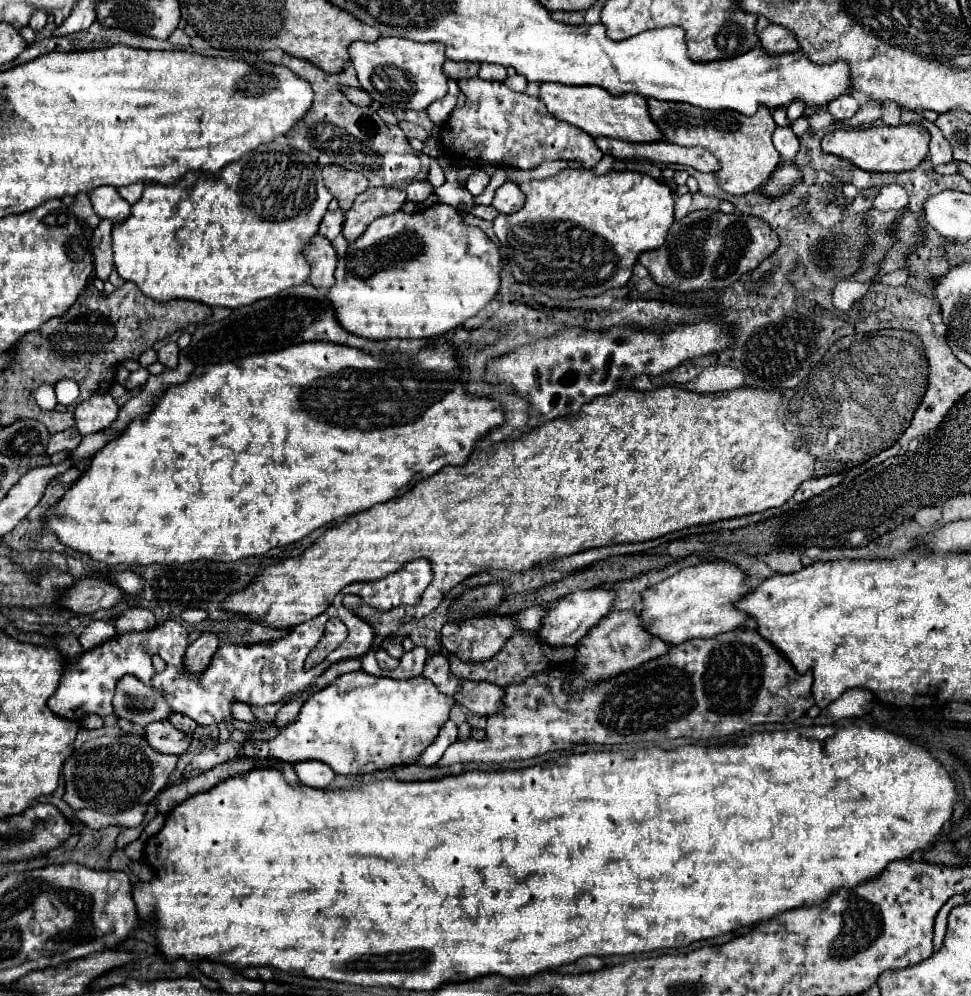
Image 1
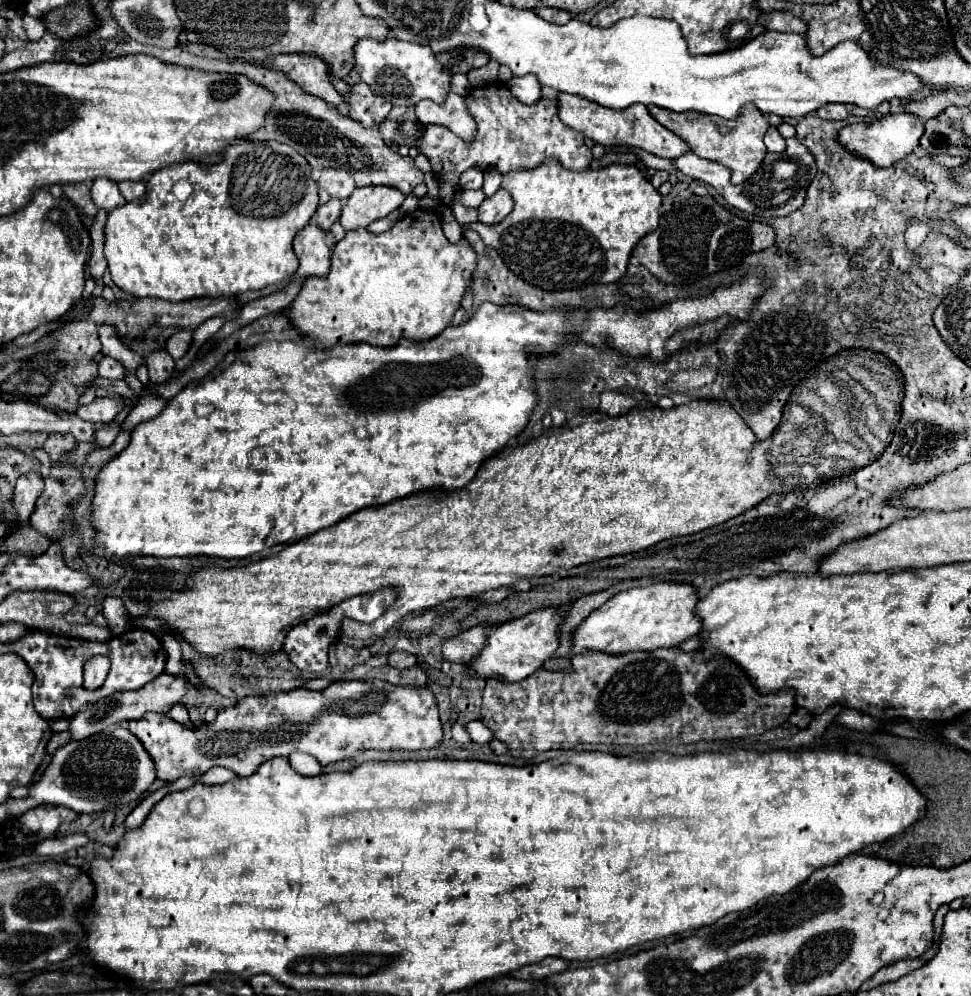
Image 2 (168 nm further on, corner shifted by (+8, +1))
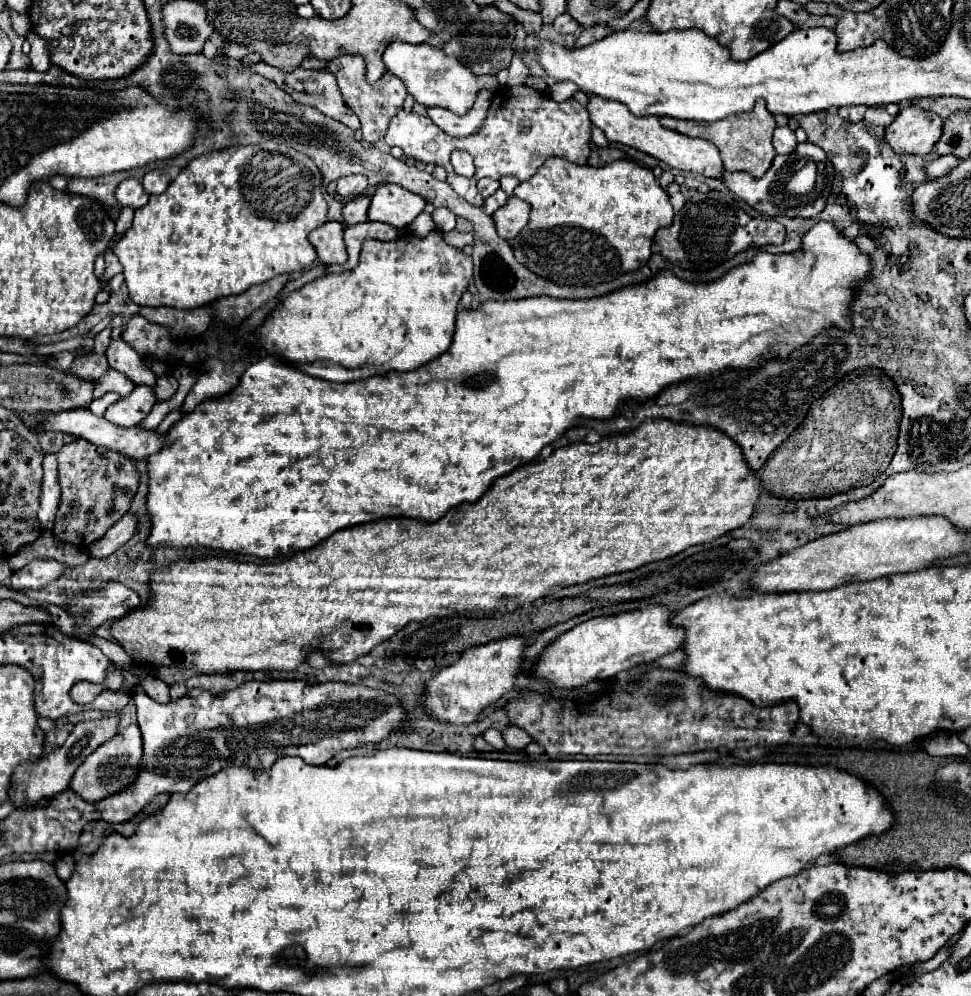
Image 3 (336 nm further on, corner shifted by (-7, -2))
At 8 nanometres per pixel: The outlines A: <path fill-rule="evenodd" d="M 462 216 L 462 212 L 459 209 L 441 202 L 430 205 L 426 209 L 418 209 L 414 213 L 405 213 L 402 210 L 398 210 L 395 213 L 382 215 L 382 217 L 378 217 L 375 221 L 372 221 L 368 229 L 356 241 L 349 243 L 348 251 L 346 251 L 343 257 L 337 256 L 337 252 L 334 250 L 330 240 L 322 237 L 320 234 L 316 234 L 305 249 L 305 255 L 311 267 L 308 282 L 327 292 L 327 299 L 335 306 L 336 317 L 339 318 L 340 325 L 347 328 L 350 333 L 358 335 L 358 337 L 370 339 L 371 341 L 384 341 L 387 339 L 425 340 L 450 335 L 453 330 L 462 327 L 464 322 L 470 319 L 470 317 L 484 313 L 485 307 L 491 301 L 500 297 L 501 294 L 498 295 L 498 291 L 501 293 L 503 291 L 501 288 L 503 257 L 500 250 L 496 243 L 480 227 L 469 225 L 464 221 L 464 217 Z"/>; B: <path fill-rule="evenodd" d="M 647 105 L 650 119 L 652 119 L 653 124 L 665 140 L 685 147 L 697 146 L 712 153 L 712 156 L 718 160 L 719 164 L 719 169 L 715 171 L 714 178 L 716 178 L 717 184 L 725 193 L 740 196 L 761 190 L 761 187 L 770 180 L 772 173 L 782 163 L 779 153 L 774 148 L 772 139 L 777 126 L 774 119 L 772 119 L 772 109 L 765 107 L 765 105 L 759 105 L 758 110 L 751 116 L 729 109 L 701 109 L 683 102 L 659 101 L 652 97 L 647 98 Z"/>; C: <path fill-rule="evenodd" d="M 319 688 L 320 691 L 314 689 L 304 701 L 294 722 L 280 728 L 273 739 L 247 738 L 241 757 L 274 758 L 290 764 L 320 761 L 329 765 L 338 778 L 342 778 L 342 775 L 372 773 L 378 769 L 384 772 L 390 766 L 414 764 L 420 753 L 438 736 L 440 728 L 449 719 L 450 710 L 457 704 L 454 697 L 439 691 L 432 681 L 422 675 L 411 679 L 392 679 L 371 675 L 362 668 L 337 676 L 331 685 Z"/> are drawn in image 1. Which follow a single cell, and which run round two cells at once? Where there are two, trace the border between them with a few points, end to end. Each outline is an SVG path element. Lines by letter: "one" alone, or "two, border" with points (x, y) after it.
A: two, border (338, 257), (336, 259), (334, 281), (328, 291)
B: one
C: one

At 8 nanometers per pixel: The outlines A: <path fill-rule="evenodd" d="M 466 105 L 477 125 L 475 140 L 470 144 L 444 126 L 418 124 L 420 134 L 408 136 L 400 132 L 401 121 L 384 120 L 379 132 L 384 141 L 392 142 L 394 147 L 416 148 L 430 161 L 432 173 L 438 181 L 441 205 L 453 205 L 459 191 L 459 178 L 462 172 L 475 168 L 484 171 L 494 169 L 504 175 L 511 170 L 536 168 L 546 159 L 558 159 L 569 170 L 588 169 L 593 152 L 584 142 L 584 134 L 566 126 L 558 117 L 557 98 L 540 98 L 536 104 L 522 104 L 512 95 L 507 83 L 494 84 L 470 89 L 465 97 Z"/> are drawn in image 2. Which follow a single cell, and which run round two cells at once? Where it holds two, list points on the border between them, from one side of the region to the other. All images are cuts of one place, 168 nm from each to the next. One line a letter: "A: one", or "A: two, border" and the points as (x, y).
A: one

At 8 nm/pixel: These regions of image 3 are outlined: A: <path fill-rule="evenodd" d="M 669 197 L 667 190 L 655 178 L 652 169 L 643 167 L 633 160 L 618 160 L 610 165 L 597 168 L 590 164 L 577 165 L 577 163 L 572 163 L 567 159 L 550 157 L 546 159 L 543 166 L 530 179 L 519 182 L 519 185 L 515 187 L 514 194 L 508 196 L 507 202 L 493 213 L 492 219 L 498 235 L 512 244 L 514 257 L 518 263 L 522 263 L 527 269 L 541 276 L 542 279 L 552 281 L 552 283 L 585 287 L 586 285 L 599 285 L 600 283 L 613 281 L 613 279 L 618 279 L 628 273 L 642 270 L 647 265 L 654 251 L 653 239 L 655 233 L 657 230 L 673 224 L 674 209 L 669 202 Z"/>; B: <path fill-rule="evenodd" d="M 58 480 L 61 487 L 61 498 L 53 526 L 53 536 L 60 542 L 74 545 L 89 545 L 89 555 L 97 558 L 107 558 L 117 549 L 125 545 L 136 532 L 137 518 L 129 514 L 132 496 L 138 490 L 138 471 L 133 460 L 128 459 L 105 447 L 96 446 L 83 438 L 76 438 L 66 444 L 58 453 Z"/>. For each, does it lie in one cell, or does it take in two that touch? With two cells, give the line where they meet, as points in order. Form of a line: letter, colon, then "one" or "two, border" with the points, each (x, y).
A: two, border (514, 194), (524, 199), (530, 209), (527, 222), (511, 243)
B: two, border (128, 513), (125, 513), (93, 543)

